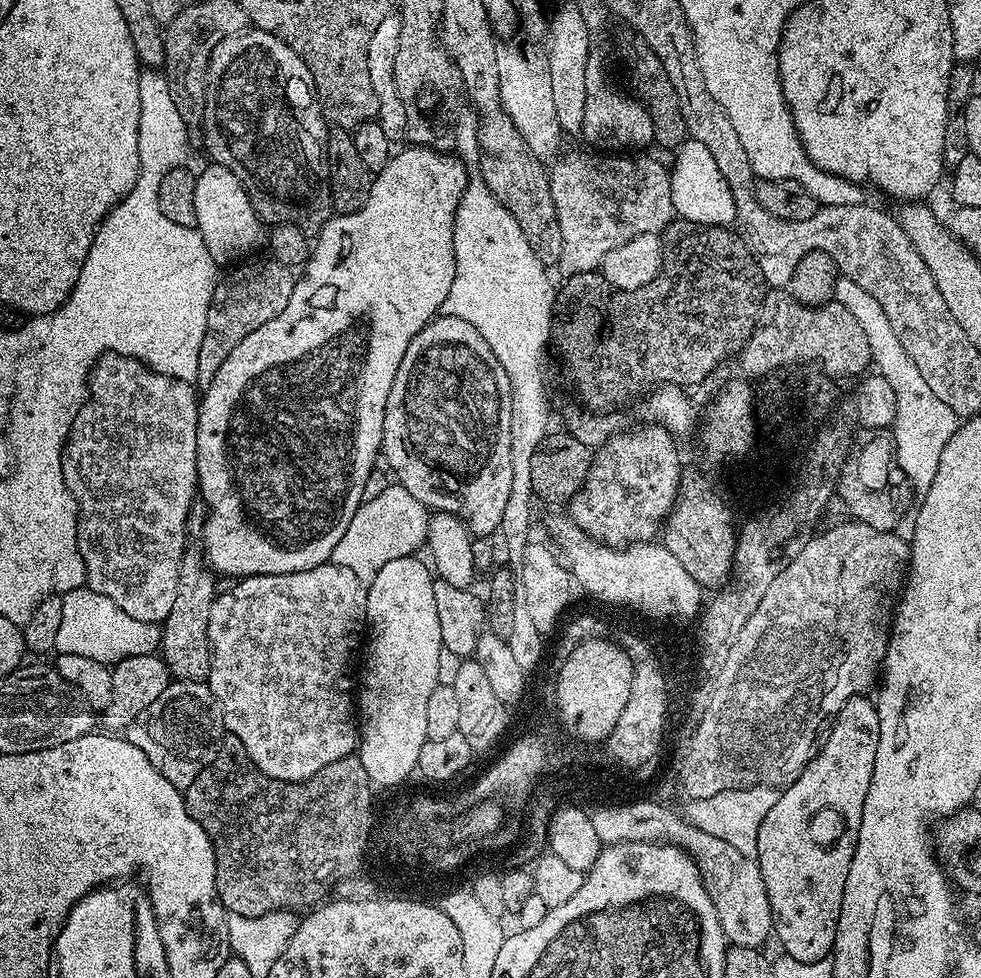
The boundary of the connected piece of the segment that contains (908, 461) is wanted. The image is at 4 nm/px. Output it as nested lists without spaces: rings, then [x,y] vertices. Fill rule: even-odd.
[[[841,278],[836,284],[835,303],[846,306],[850,314],[858,321],[858,326],[866,330],[866,342],[870,342],[872,364],[878,372],[889,380],[897,396],[896,419],[894,423],[894,447],[896,460],[900,467],[917,489],[927,490],[932,479],[938,474],[938,464],[942,458],[942,450],[946,450],[946,442],[955,434],[958,427],[958,417],[938,394],[926,386],[926,378],[918,374],[918,366],[914,366],[914,358],[906,354],[906,346],[898,342],[898,334],[894,334],[894,326],[890,326],[890,318],[882,314],[882,306],[862,290],[854,282]]]

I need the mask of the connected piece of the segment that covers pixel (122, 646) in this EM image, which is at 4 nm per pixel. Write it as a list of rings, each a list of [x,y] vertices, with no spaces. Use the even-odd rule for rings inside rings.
[[[87,586],[75,588],[62,596],[62,622],[58,626],[58,635],[54,637],[54,649],[59,654],[78,654],[81,658],[90,658],[99,664],[115,666],[119,660],[131,656],[150,656],[160,648],[162,635],[161,625],[150,622],[138,622],[138,618],[130,618],[118,602],[110,602],[103,594],[90,590]]]

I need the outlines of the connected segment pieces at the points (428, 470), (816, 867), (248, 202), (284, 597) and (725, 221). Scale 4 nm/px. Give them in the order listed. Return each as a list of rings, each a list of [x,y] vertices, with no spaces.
[[[437,315],[421,332],[406,346],[406,354],[398,366],[398,374],[394,374],[394,386],[390,386],[390,398],[386,398],[386,418],[382,430],[382,460],[392,467],[395,479],[422,502],[425,508],[438,512],[448,512],[451,516],[457,516],[472,533],[473,537],[489,537],[502,521],[502,513],[506,510],[506,501],[510,499],[510,482],[514,482],[514,473],[510,467],[510,402],[512,391],[510,390],[510,378],[506,378],[506,370],[502,370],[502,362],[494,358],[494,350],[486,346],[486,338],[470,326],[470,322],[462,322],[462,318]]]
[[[861,694],[850,698],[846,706],[842,706],[842,710],[832,722],[832,727],[827,729],[815,758],[800,771],[799,776],[795,777],[791,784],[780,792],[778,802],[774,802],[770,814],[766,814],[766,818],[762,818],[762,826],[758,826],[758,850],[754,859],[761,868],[766,894],[769,895],[774,936],[775,939],[780,939],[780,944],[784,947],[781,948],[783,955],[798,958],[798,962],[827,961],[832,955],[832,947],[836,941],[838,914],[842,910],[842,894],[846,890],[846,874],[850,874],[850,862],[854,858],[854,846],[858,842],[858,830],[862,826],[862,806],[866,798],[866,790],[870,790],[870,774],[874,774],[874,758],[878,754],[878,734],[880,733],[878,710],[875,703],[871,699],[867,700],[868,698],[867,695]]]
[[[215,162],[209,165],[209,168],[199,169],[194,186],[195,229],[202,234],[202,242],[206,242],[206,250],[210,250],[210,258],[213,262],[218,266],[228,266],[233,262],[243,261],[252,252],[250,242],[256,240],[259,214],[254,210],[252,200],[242,186],[242,182],[238,182],[238,178],[234,178],[234,174],[226,170],[226,166]]]
[[[334,563],[323,564],[305,572],[290,574],[274,574],[273,576],[245,576],[237,579],[233,588],[228,588],[217,595],[210,610],[210,626],[208,641],[212,647],[212,665],[207,678],[208,689],[218,698],[220,709],[224,715],[224,727],[231,735],[246,746],[246,754],[266,774],[275,780],[305,780],[330,762],[338,762],[338,758],[353,755],[358,748],[358,700],[354,693],[358,688],[358,661],[362,656],[362,645],[366,640],[366,602],[368,589],[365,581],[354,574],[354,570],[346,570]]]
[[[688,138],[679,145],[680,153],[676,156],[676,165],[670,168],[670,198],[673,213],[681,220],[698,222],[706,226],[732,226],[736,223],[734,194],[726,186],[726,178],[718,174],[714,163],[714,154],[702,146],[702,142]]]

